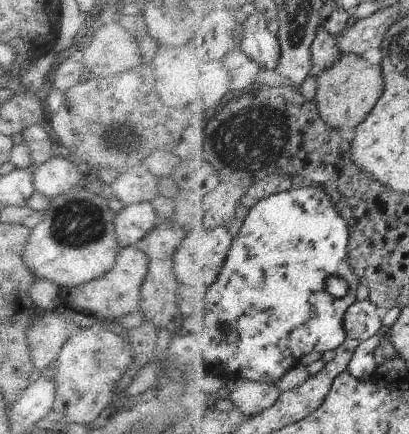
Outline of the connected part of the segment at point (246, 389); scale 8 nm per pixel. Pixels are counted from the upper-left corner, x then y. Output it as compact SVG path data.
M236 379L228 383L231 401L249 418L273 407L281 397L281 388L274 383Z

